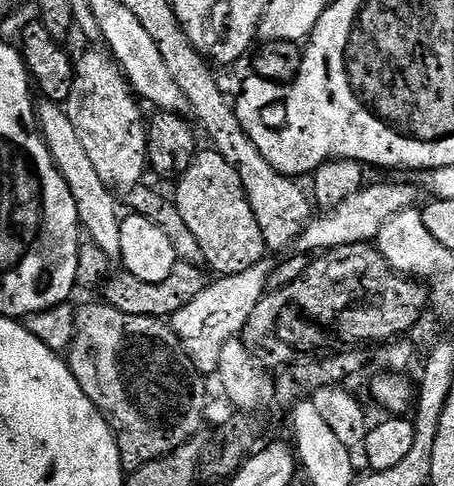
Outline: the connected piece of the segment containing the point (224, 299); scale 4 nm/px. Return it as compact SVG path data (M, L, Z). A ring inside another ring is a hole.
M264 259L239 274L224 275L216 278L217 281L212 280L189 305L183 306L178 313L170 316L171 328L177 335L183 333L183 335L189 337L187 331L201 331L201 327L213 327L220 320L223 327L227 329L227 336L230 339L238 336L247 324L249 314L253 313L253 309L267 293L268 276L272 268L272 262Z

